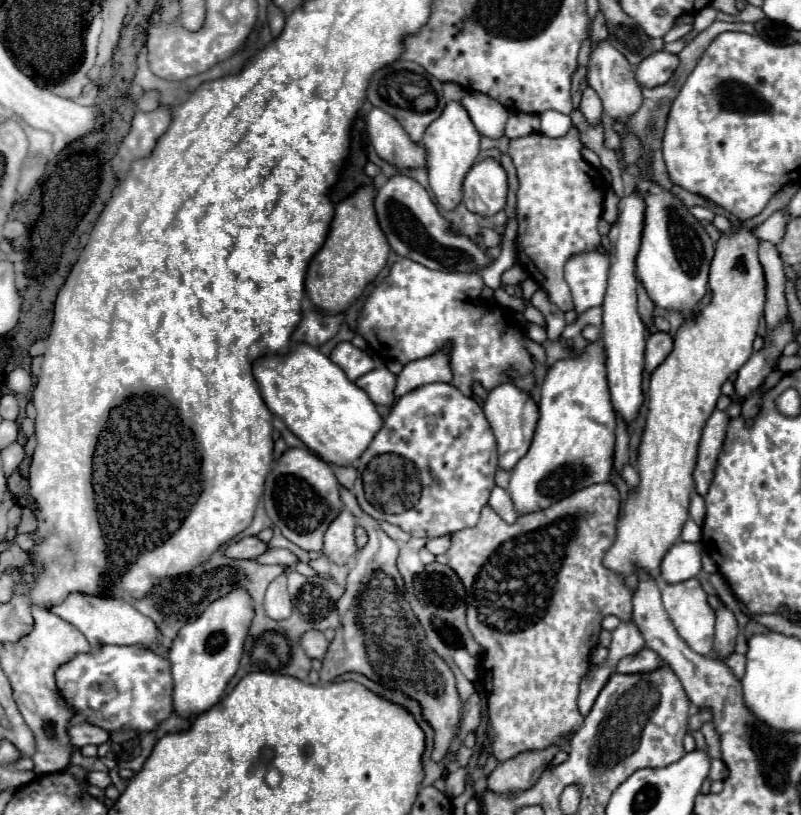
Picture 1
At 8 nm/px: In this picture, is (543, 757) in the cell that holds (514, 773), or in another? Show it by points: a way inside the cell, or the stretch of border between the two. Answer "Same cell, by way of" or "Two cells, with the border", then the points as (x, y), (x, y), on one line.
Same cell, by way of (528, 765)

